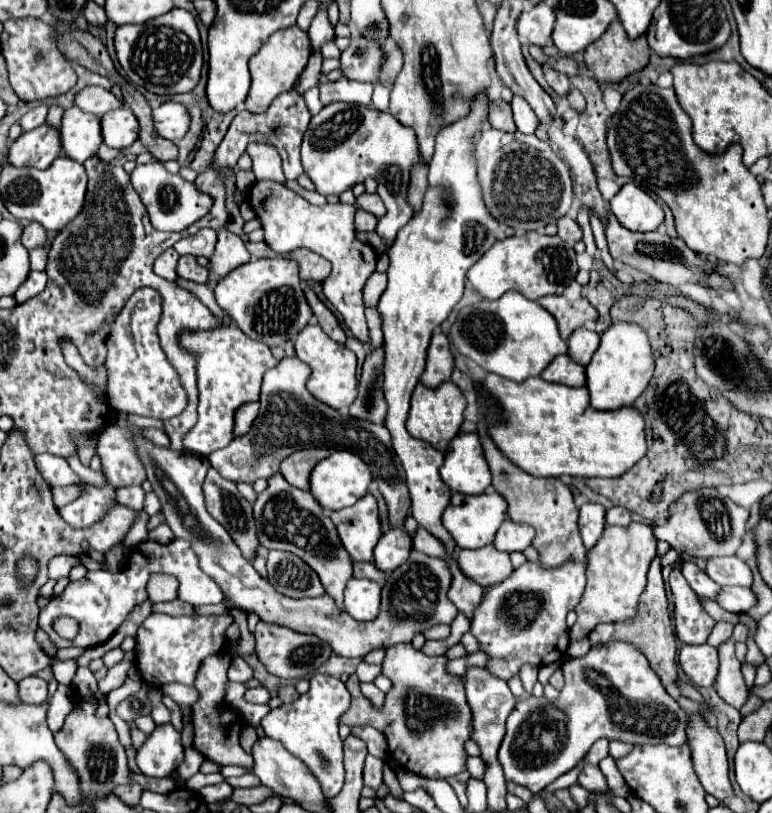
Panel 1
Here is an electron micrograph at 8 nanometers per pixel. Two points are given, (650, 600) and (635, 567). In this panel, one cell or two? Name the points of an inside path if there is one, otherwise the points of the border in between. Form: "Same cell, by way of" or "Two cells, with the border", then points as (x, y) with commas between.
Two cells, with the border (588, 638), (591, 631), (594, 631), (595, 627), (600, 624), (627, 622), (633, 620), (638, 615), (640, 598), (647, 586), (649, 565), (658, 556)

